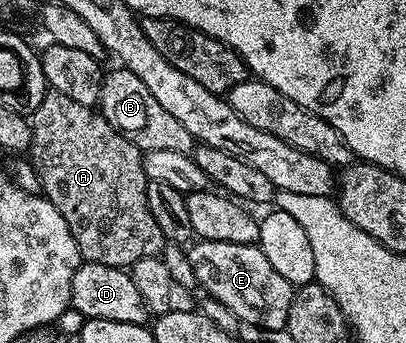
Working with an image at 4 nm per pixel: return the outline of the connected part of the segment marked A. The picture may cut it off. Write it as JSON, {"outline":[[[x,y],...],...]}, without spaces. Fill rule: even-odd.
{"outline":[[[52,90],[46,91],[43,102],[39,102],[39,106],[31,113],[31,123],[33,133],[31,134],[31,146],[27,153],[28,159],[37,172],[37,177],[41,180],[41,192],[45,199],[53,203],[55,210],[59,210],[59,214],[63,214],[63,218],[79,246],[82,261],[128,269],[135,262],[139,262],[148,256],[161,256],[162,249],[165,248],[167,241],[163,230],[159,230],[159,222],[155,222],[155,218],[147,206],[147,186],[150,180],[146,178],[143,170],[143,153],[141,149],[137,148],[127,138],[123,138],[123,134],[119,130],[115,130],[115,126],[111,126],[111,122],[107,122],[107,118],[102,116],[96,107],[79,106],[79,102],[71,102],[71,98]]]}

